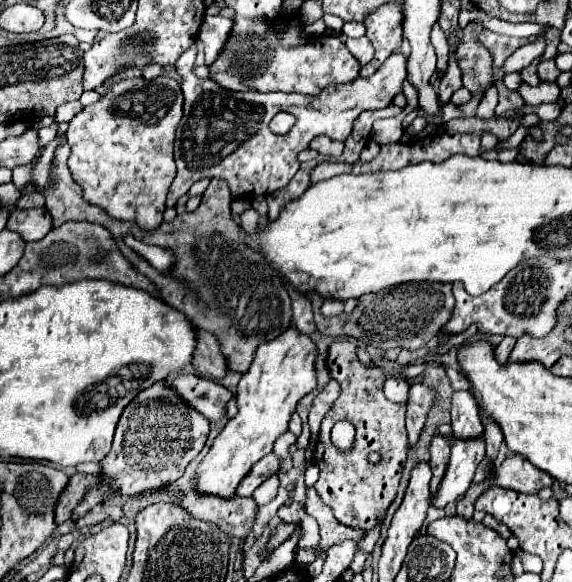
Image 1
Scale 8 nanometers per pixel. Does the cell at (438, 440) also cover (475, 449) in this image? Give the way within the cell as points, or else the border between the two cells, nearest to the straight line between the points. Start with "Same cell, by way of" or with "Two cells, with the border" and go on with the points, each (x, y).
Two cells, with the border (432, 492), (437, 491), (438, 485), (445, 475), (452, 446), (449, 438), (438, 433)

